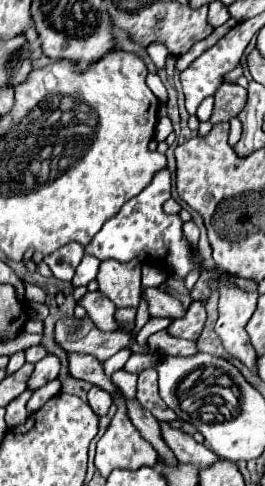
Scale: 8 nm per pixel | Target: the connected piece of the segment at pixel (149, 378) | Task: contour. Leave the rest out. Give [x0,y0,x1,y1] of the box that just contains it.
[137,370,177,420]

